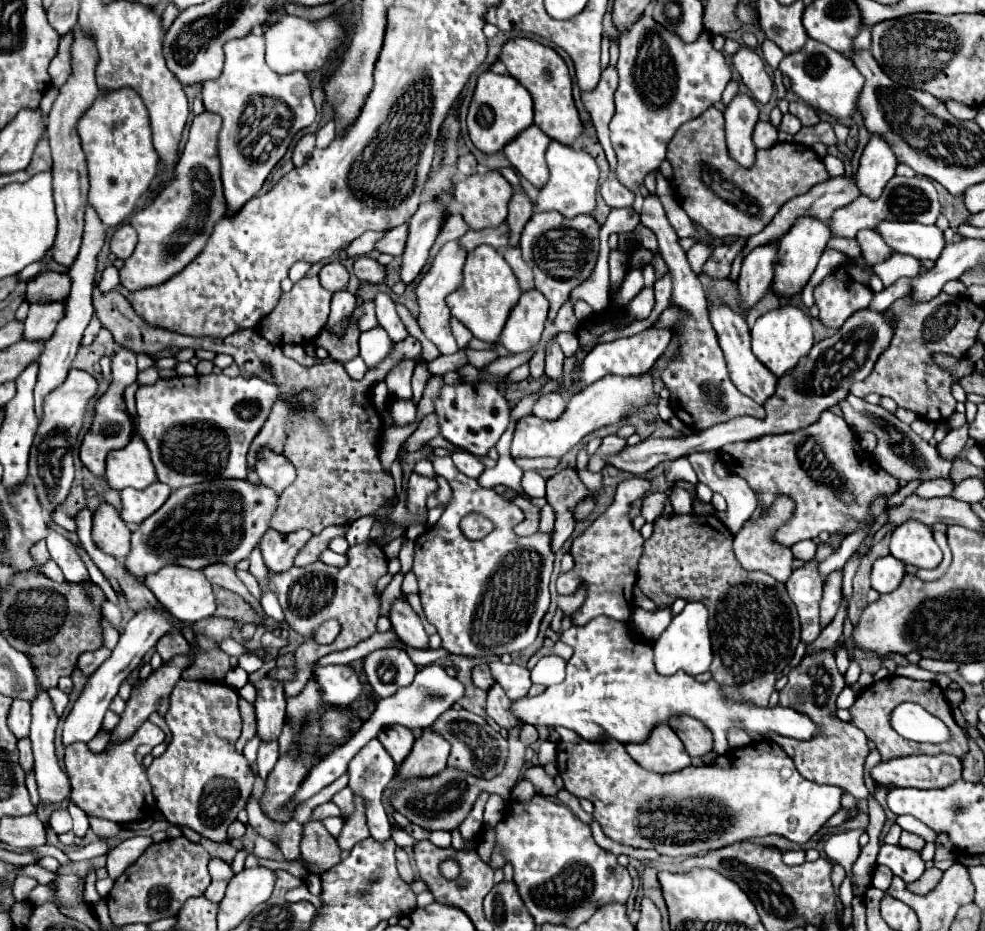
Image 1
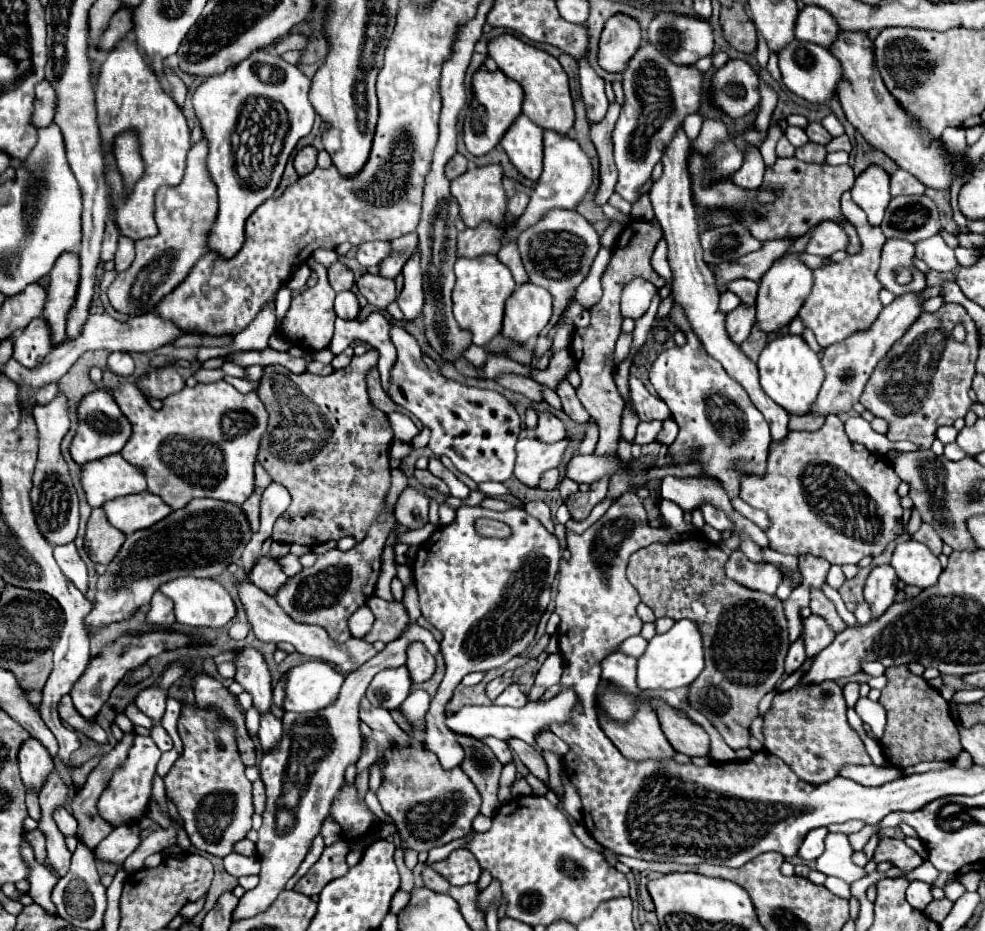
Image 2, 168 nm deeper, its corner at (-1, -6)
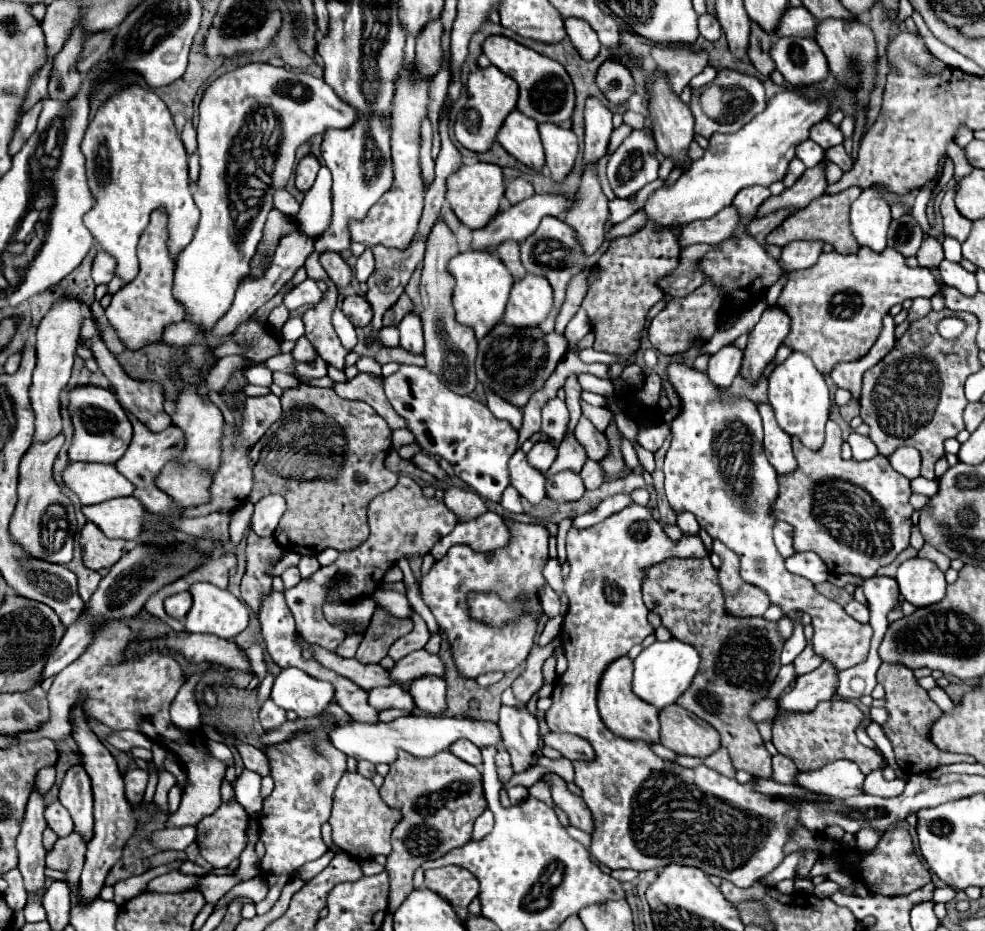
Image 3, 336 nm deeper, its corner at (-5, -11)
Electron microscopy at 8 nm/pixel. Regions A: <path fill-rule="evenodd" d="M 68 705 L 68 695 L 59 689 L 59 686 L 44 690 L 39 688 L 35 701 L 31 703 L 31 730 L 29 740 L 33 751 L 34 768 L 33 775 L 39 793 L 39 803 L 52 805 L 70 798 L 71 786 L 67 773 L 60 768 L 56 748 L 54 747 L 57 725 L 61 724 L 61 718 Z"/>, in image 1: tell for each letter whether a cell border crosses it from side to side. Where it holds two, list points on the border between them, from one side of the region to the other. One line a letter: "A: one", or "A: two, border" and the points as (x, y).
A: two, border (47, 690), (53, 712), (60, 721)

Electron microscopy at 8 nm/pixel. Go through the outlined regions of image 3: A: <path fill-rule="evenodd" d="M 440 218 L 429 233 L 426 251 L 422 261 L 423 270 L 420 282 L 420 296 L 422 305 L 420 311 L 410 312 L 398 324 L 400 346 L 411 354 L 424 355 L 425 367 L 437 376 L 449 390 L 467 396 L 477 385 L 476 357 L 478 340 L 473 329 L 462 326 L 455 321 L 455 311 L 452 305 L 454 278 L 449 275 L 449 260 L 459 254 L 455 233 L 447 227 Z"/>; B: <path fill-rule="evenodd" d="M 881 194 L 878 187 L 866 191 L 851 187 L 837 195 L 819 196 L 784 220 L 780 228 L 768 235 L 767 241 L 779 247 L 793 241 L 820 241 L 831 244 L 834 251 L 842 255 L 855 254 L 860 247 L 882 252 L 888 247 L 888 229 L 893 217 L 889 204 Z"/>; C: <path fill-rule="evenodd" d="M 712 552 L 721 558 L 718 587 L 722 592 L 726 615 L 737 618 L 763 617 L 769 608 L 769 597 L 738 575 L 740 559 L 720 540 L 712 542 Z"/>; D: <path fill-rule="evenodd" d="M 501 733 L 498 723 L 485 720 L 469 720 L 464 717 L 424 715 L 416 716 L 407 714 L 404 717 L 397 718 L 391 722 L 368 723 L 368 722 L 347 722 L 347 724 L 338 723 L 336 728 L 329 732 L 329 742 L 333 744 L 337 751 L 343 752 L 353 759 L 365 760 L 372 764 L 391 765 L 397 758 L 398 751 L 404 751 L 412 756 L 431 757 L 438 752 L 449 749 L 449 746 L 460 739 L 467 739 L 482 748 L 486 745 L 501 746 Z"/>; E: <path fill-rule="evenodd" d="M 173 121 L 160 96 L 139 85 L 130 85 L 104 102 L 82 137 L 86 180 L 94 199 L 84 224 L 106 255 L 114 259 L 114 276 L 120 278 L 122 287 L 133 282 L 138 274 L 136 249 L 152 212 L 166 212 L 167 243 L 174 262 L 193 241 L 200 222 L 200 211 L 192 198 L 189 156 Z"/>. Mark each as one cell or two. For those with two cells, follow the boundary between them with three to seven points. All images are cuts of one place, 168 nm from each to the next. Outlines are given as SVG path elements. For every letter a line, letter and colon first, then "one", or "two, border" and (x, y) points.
A: two, border (419, 312), (422, 333), (424, 354)
B: two, border (862, 191), (850, 204), (847, 221), (849, 231), (859, 247)
C: one
D: one
E: one

